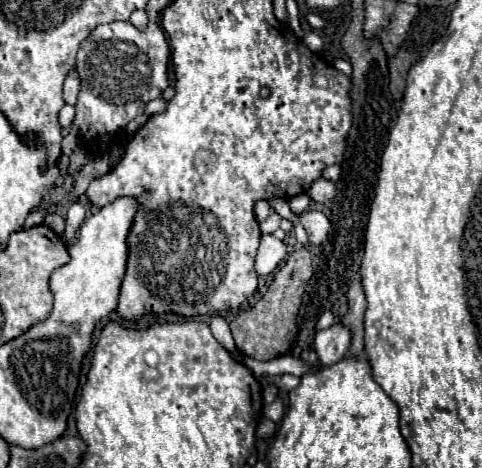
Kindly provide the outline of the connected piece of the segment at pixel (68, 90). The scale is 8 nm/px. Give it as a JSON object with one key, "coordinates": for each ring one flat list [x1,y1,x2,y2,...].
{"coordinates":[[75,69,69,71,69,75,67,75,67,79,65,79,65,87,63,87,63,99,65,99,65,103,75,105,77,93,79,93,79,83,81,83,81,81,79,81]]}

